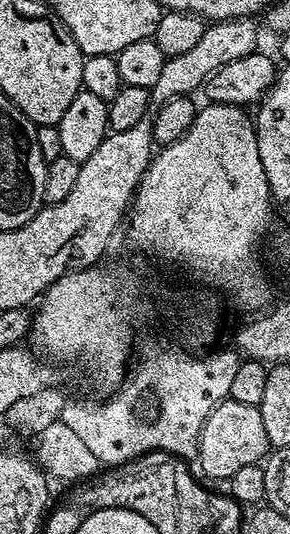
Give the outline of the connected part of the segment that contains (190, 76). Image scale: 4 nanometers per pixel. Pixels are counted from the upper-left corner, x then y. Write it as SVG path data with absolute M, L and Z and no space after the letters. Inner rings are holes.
M253 17L229 18L223 22L211 21L207 25L204 36L189 51L180 56L167 58L164 69L160 71L156 84L150 91L150 105L157 108L173 98L185 98L193 95L194 89L201 87L207 78L212 76L224 64L232 64L232 60L240 60L240 56L248 56L259 49L258 26Z

